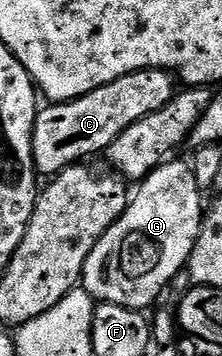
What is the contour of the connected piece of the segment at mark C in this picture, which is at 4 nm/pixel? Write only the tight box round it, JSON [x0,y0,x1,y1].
[33,68,177,178]

